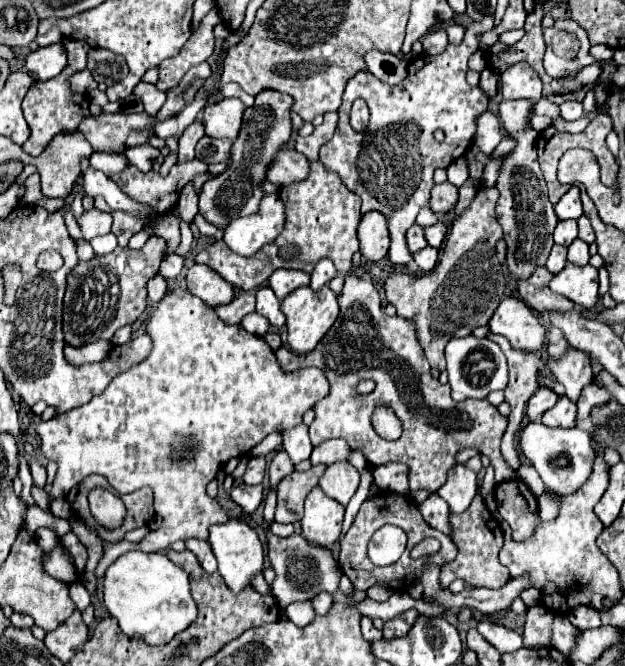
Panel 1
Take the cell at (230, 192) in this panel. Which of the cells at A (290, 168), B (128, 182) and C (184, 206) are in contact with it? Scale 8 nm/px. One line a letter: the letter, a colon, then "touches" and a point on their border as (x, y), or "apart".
A: touches (273, 159)
B: touches (204, 183)
C: touches (198, 203)

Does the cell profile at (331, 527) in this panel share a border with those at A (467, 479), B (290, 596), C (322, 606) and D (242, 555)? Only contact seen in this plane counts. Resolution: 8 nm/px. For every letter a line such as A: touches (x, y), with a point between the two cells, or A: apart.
A: apart
B: touches (309, 541)
C: apart
D: apart

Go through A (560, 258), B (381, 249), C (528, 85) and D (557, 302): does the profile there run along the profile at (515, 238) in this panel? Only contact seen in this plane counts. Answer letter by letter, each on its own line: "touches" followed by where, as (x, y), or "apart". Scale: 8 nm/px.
A: touches (548, 254)
B: apart
C: touches (519, 99)
D: touches (531, 273)

